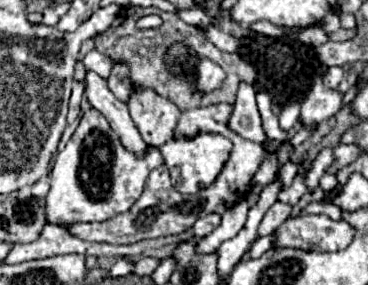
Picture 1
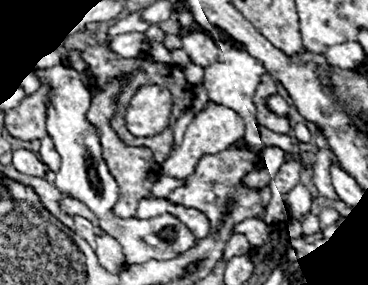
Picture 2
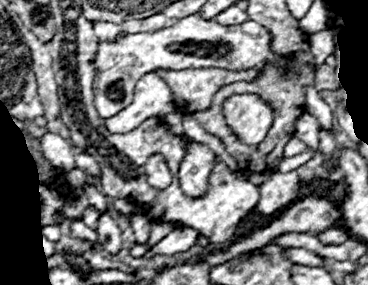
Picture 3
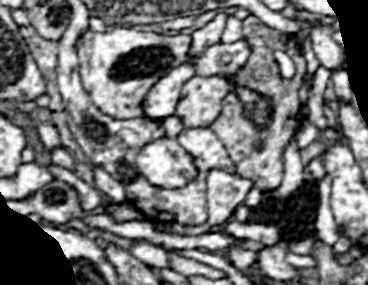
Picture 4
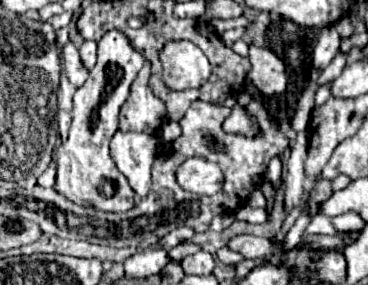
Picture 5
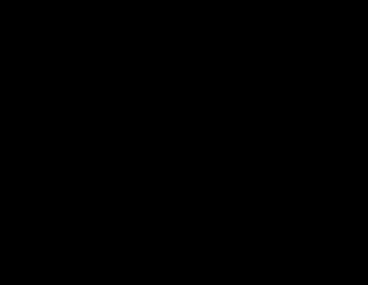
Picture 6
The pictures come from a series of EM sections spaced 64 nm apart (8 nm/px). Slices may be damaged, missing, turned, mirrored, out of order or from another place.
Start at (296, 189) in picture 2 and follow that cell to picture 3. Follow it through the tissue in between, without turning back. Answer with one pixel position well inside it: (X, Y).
(78, 229)

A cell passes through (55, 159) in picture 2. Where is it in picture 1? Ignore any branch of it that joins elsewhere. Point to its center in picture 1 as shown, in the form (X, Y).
(97, 62)

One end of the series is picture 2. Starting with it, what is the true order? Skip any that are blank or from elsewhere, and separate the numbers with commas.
2, 3, 5, 4, 1

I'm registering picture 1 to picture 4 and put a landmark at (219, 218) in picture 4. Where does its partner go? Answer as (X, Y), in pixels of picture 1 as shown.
(267, 136)

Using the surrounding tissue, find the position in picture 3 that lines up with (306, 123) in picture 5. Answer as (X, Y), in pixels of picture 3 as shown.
(247, 249)

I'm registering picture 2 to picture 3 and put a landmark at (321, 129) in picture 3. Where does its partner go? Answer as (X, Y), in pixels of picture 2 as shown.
(129, 29)

